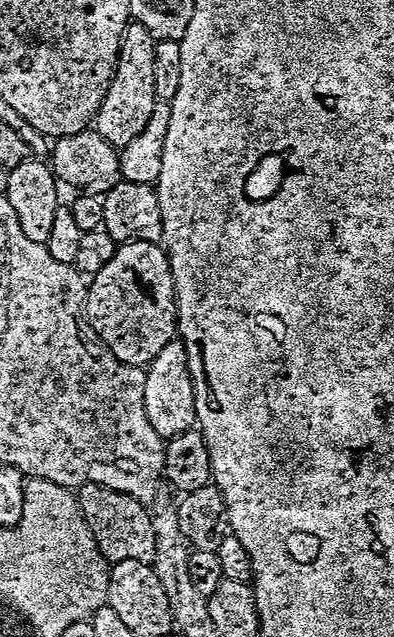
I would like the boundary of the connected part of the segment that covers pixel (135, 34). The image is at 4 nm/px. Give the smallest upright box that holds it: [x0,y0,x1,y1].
[93,20,156,147]

